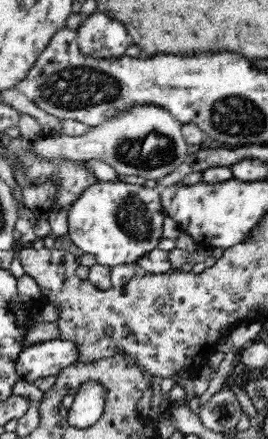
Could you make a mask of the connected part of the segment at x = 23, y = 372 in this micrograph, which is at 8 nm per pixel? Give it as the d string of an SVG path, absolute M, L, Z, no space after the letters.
M60 338L27 345L16 361L16 371L22 380L33 382L38 377L57 375L65 367L78 363L78 346Z

